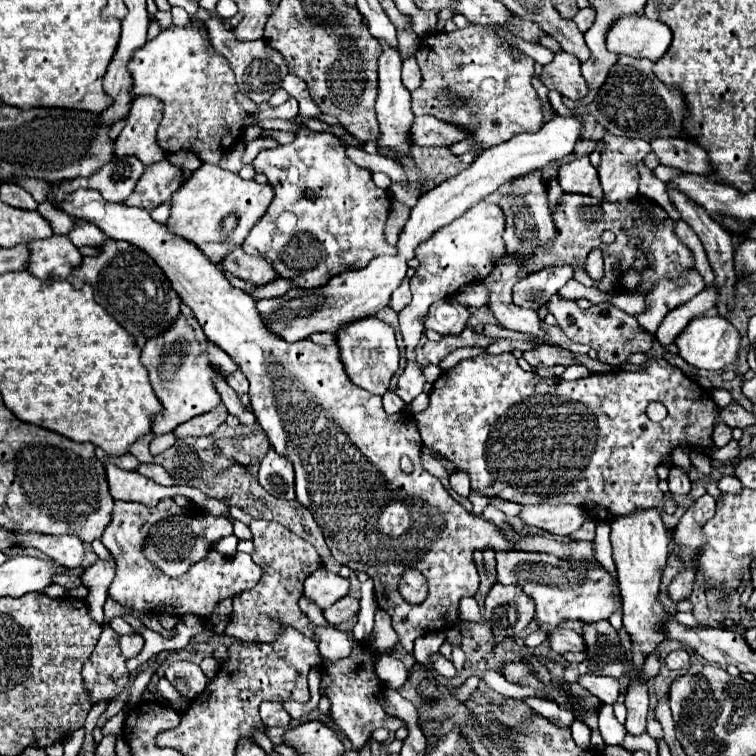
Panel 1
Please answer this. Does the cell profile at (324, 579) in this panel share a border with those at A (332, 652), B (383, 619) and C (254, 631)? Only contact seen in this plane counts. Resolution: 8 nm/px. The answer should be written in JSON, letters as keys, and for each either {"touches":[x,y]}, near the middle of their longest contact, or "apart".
{"A":"apart","B":"apart","C":{"touches":[306,578]}}

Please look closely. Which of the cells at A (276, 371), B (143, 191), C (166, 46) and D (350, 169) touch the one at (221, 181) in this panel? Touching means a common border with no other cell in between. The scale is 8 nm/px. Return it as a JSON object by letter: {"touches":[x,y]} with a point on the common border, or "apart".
{"A":{"touches":[193,244]},"B":{"touches":[175,191]},"C":{"touches":[209,163]},"D":{"touches":[263,213]}}

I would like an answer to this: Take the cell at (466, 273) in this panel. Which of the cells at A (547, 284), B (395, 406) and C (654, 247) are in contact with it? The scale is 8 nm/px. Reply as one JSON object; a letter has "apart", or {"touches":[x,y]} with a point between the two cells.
{"A":"apart","B":{"touches":[400,399]},"C":{"touches":[492,266]}}

